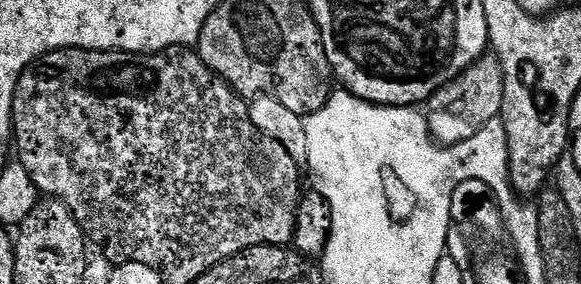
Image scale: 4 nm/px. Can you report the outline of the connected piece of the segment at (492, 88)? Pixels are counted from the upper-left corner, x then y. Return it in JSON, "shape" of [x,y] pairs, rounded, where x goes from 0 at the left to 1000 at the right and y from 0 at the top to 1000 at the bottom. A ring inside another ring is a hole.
{"shape":[[[840,183],[823,204],[806,246],[788,261],[776,289],[768,289],[744,345],[735,349],[731,398],[744,489],[757,507],[775,507],[814,482],[828,447],[842,437],[842,423],[864,405],[867,338],[866,232],[850,187]]]}

